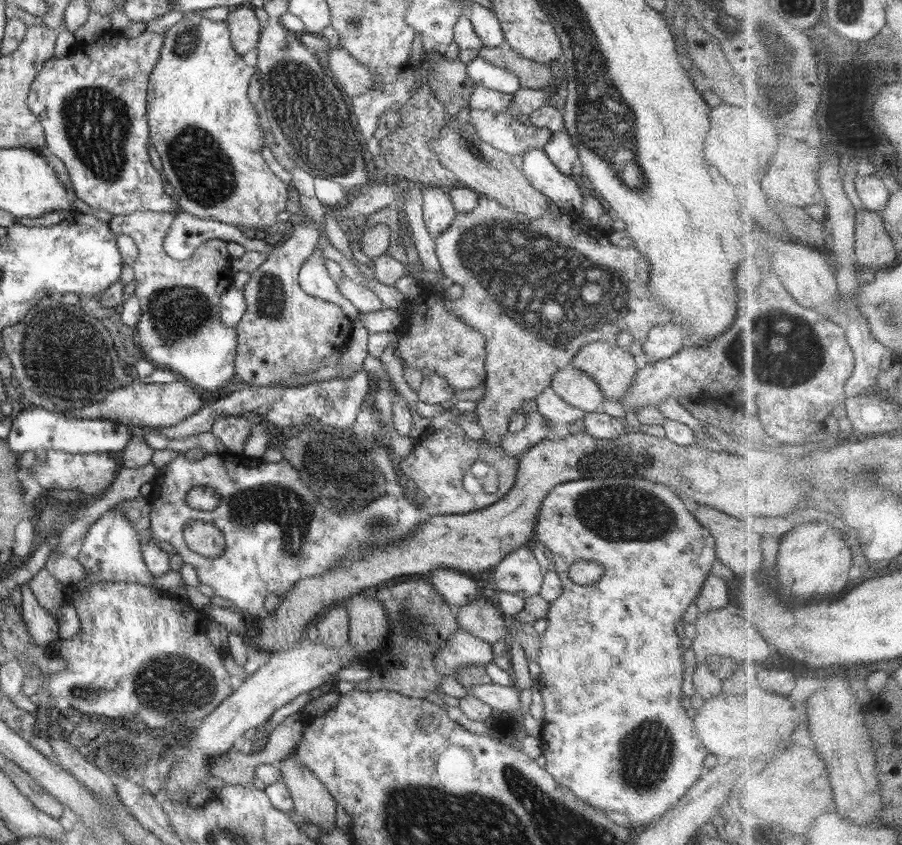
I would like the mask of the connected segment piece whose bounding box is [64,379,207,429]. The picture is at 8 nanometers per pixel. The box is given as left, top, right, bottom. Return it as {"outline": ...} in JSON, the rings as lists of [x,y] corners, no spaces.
{"outline":[[[181,379],[170,384],[150,384],[136,380],[126,386],[112,390],[112,392],[106,394],[104,399],[100,399],[94,404],[74,409],[74,412],[73,409],[69,409],[70,413],[66,413],[64,416],[77,419],[91,418],[115,421],[130,426],[147,426],[156,429],[178,424],[187,416],[198,412],[206,403],[207,400],[200,390]]]}

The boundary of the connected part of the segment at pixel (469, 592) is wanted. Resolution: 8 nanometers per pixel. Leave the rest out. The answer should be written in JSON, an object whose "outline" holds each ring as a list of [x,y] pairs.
{"outline":[[[436,568],[426,573],[424,578],[453,609],[471,603],[482,592],[480,588],[476,588],[472,576],[454,569]]]}

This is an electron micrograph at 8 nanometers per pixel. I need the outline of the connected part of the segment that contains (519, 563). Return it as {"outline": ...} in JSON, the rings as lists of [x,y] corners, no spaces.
{"outline":[[[524,546],[508,554],[490,574],[499,591],[525,599],[539,594],[544,571],[533,552]]]}

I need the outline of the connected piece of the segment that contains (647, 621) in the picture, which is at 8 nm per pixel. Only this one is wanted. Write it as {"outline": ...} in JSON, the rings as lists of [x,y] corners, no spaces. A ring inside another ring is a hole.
{"outline":[[[614,476],[606,478],[586,478],[559,484],[541,502],[538,511],[535,538],[541,547],[550,549],[554,558],[552,567],[563,584],[560,598],[549,603],[546,615],[548,624],[546,631],[540,636],[538,666],[541,668],[539,677],[540,692],[544,701],[544,718],[539,739],[541,740],[542,754],[547,763],[545,769],[562,786],[572,790],[577,797],[601,811],[615,810],[627,816],[637,829],[651,826],[657,819],[672,808],[696,782],[696,776],[706,777],[702,770],[704,758],[708,750],[698,740],[698,732],[694,728],[692,718],[688,717],[686,710],[680,705],[682,696],[682,674],[684,674],[683,654],[685,648],[682,638],[675,632],[676,622],[684,616],[686,608],[695,602],[695,597],[703,587],[706,577],[711,570],[718,568],[716,556],[716,541],[710,532],[700,525],[693,514],[688,511],[682,497],[676,495],[668,487],[652,482],[646,478],[634,476]],[[577,561],[593,561],[604,567],[604,573],[592,585],[582,586],[576,584],[569,576],[568,569]]]}

